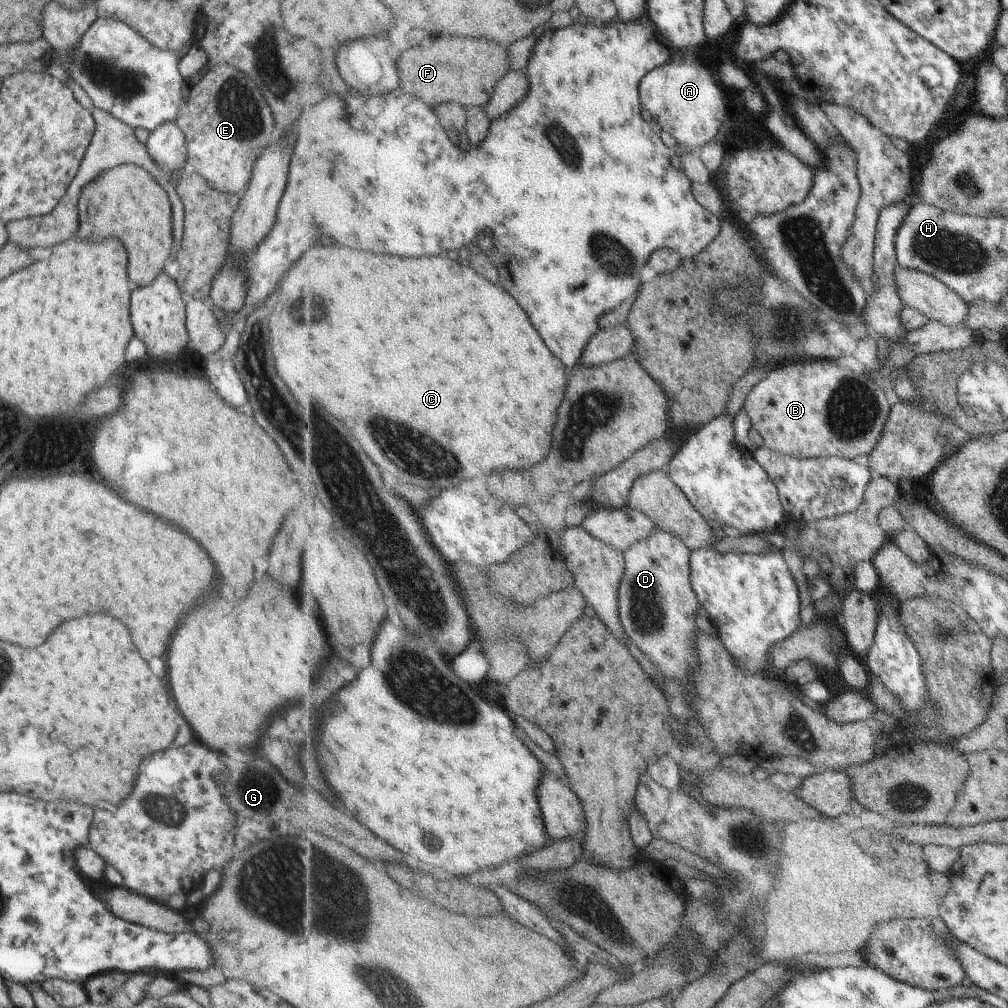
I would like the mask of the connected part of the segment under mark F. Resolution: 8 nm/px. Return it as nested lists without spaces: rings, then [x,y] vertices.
[[[429,36],[426,41],[401,49],[396,60],[401,74],[401,90],[419,96],[429,107],[437,104],[460,104],[485,108],[493,100],[498,83],[507,74],[509,60],[505,46],[495,41]]]

